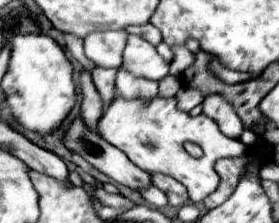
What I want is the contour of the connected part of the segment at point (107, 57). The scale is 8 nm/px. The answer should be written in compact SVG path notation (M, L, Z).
M92 32L84 38L84 52L88 60L102 68L118 68L126 46L126 32Z

